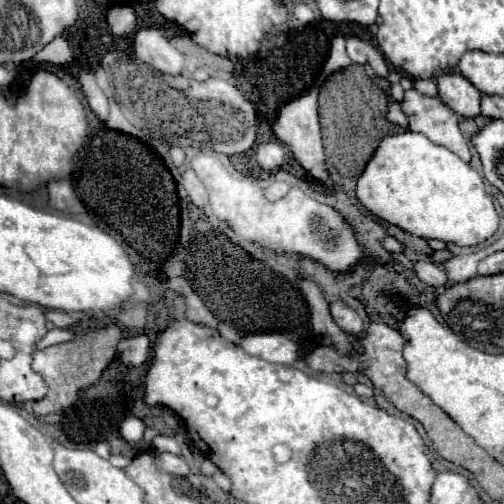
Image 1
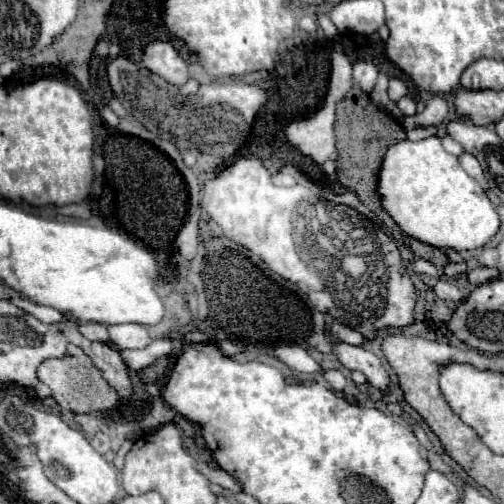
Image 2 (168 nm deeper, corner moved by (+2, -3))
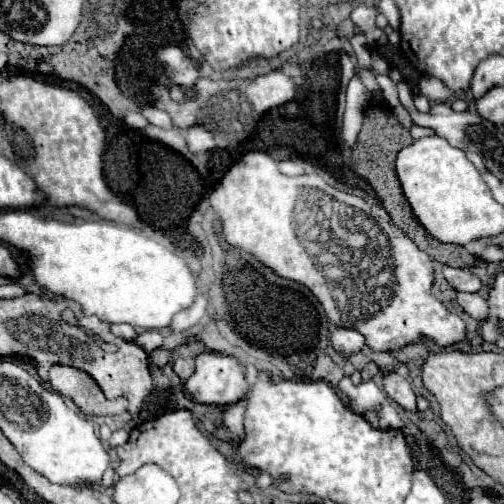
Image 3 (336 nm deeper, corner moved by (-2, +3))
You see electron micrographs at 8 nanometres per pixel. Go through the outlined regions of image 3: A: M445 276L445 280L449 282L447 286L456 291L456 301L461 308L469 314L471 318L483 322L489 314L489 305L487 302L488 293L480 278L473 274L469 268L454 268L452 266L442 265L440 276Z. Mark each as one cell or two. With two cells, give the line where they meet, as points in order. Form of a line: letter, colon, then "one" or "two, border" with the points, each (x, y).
A: two, border (483, 288), (473, 293), (465, 291), (456, 292)

